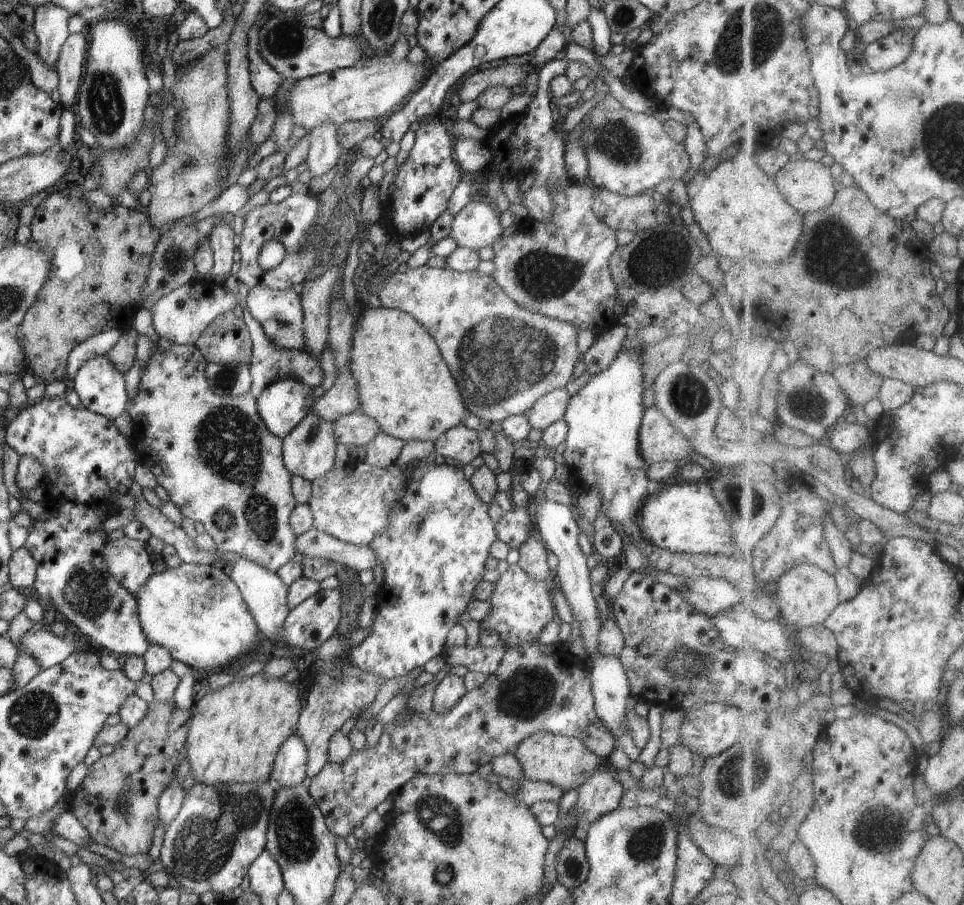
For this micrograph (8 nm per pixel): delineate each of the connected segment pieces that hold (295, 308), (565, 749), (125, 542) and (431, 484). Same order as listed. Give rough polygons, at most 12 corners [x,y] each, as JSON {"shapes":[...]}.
{"shapes":[[[256,285],[243,302],[271,343],[305,352],[301,295]],[[538,731],[514,752],[529,781],[578,789],[602,767],[576,737]],[[122,537],[102,550],[132,594],[154,574],[145,543]],[[397,463],[376,618],[347,658],[442,655],[497,541],[463,469]]]}

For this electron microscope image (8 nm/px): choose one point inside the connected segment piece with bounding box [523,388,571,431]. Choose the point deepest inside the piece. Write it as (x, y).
(551, 407)

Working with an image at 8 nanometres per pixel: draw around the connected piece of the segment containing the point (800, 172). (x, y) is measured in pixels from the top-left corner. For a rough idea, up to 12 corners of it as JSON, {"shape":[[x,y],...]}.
{"shape":[[823,160],[790,161],[776,176],[800,212],[831,207],[836,179]]}

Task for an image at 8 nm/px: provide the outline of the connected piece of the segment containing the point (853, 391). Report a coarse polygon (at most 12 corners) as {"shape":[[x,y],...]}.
{"shape":[[867,361],[835,370],[852,404],[880,399],[886,377]]}

